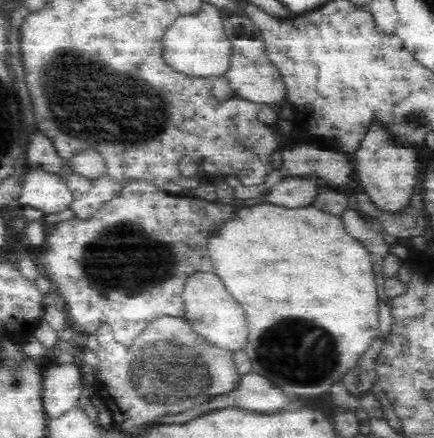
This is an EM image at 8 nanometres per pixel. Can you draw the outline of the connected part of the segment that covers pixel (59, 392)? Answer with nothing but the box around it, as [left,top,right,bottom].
[43,361,84,418]

